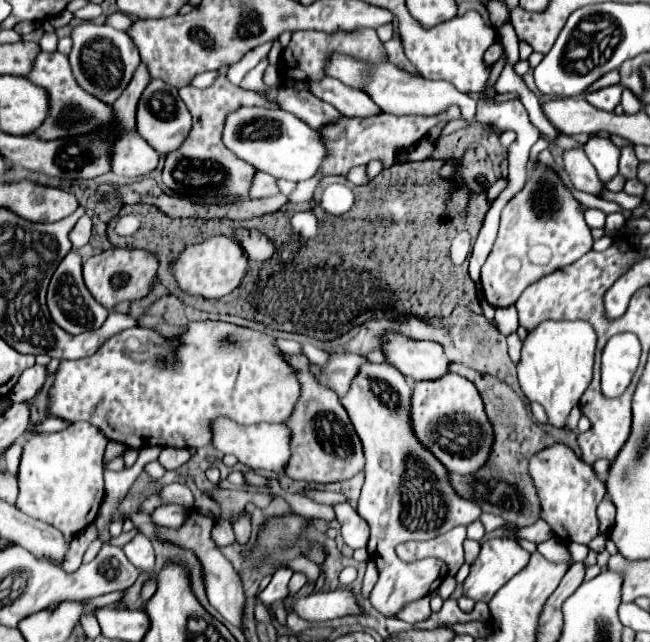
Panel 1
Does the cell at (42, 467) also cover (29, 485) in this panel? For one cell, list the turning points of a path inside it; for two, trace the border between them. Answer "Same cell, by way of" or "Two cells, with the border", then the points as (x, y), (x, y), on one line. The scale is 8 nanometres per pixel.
Same cell, by way of (42, 480)

